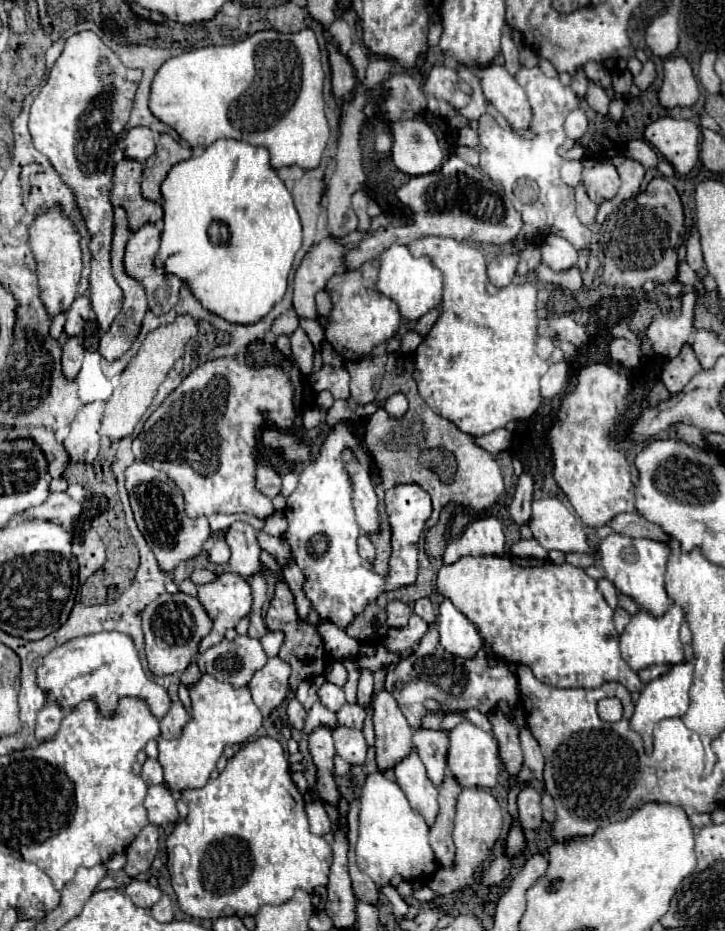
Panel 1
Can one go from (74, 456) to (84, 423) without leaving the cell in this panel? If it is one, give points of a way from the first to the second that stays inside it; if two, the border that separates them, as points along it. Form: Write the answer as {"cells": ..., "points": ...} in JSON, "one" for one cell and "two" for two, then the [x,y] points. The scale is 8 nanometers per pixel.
{"cells":"one","points":[[82,440]]}

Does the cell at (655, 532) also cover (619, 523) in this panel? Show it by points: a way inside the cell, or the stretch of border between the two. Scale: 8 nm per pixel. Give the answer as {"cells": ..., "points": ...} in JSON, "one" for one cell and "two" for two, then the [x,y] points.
{"cells":"one","points":[[629,517]]}

